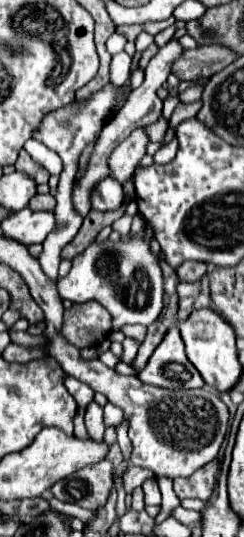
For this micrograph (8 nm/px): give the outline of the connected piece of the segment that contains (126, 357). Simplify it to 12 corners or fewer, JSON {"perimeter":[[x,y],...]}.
{"perimeter":[[126,338],[122,360],[126,364],[132,362],[140,342],[134,338]]}

